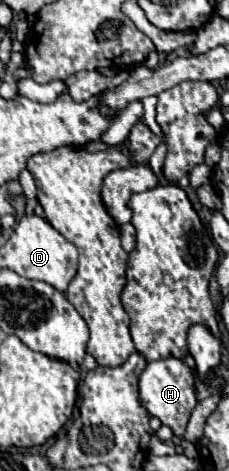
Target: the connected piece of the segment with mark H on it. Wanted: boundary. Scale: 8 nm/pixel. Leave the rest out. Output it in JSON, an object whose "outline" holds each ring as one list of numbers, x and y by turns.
{"outline":[[165,358,157,362,149,362,147,368,139,376,139,400,147,414,153,418,159,418,163,426,169,426,177,438,185,434,189,416,197,404,195,396,195,378,189,366,185,366,179,358]]}

